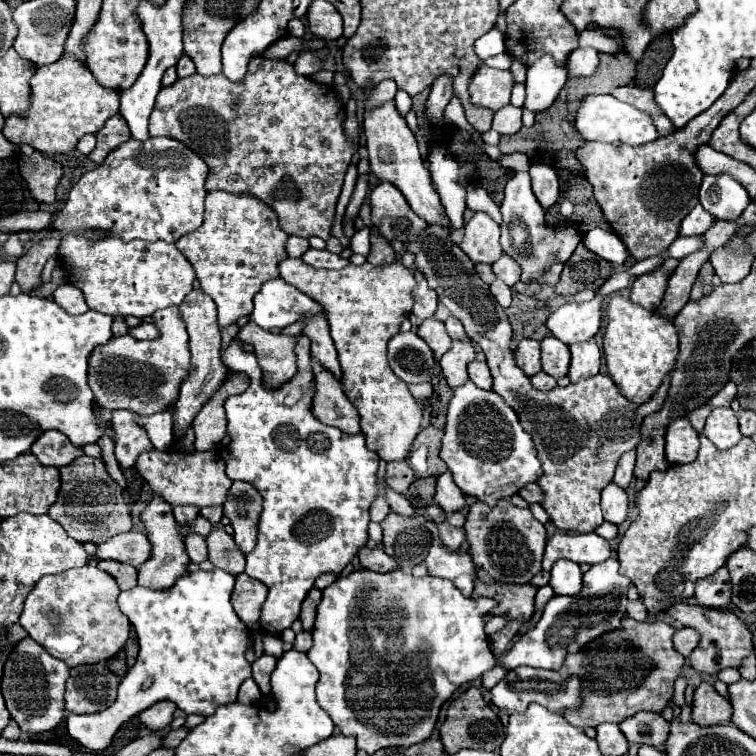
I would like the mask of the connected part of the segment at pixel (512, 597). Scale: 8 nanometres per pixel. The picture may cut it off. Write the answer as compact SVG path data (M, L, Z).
M476 579L476 587L472 593L472 599L478 597L490 597L498 601L498 605L490 611L490 615L502 615L508 621L528 621L534 615L534 597L536 597L534 585L506 585L496 581L482 581Z

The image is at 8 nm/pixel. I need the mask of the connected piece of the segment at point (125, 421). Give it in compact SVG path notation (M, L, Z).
M112 411L110 413L110 423L114 431L114 453L122 469L134 467L136 459L140 453L150 451L152 443L146 435L146 431L134 423L134 413L132 411Z

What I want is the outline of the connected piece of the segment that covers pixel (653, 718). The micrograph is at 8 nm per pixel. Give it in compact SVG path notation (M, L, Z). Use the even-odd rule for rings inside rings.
M640 711L634 717L628 717L620 723L622 733L626 735L628 743L638 745L654 745L660 747L666 743L670 733L670 723L660 715L652 711Z

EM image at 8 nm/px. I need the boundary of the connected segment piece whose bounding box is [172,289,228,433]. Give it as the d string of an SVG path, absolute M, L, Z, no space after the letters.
M192 289L192 293L186 295L186 299L178 307L182 321L186 323L188 335L190 335L190 353L192 353L192 369L190 375L184 379L180 387L180 397L174 405L174 431L176 433L186 433L188 427L192 425L194 417L198 411L204 407L204 403L220 389L224 377L226 377L226 367L220 359L220 329L216 323L216 307L214 301L202 291L202 289Z

